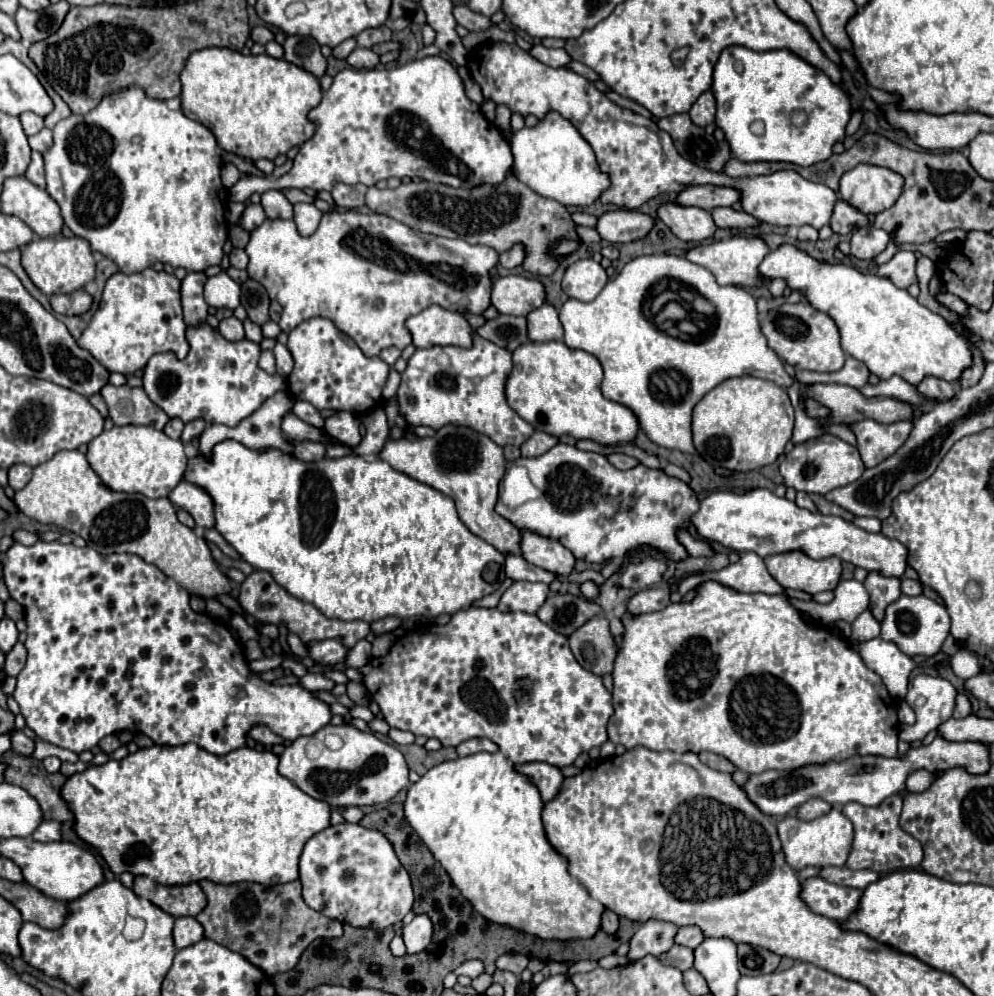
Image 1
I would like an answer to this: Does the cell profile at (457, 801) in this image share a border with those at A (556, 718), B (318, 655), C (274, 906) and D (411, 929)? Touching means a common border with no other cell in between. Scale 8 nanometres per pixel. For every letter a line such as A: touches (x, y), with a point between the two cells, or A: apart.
A: touches (506, 756)
B: apart
C: apart
D: apart

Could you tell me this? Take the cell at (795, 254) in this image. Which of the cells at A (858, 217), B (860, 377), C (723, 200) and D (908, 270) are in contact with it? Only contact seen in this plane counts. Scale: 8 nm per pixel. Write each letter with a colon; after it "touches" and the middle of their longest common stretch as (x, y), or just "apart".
A: apart
B: touches (861, 362)
C: apart
D: touches (890, 280)

